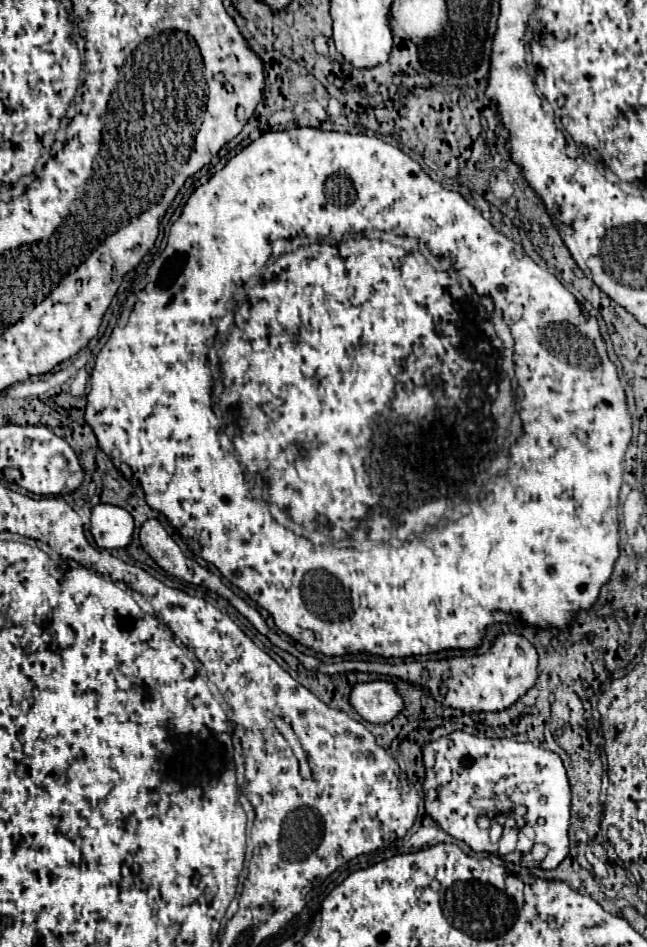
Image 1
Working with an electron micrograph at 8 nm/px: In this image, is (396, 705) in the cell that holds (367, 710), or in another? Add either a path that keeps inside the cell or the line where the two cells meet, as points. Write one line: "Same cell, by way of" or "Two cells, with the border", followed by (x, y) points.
Same cell, by way of (381, 711)

